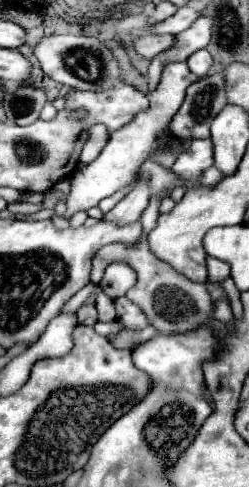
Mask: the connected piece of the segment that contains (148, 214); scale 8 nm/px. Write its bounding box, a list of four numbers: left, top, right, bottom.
[141,198,159,234]

